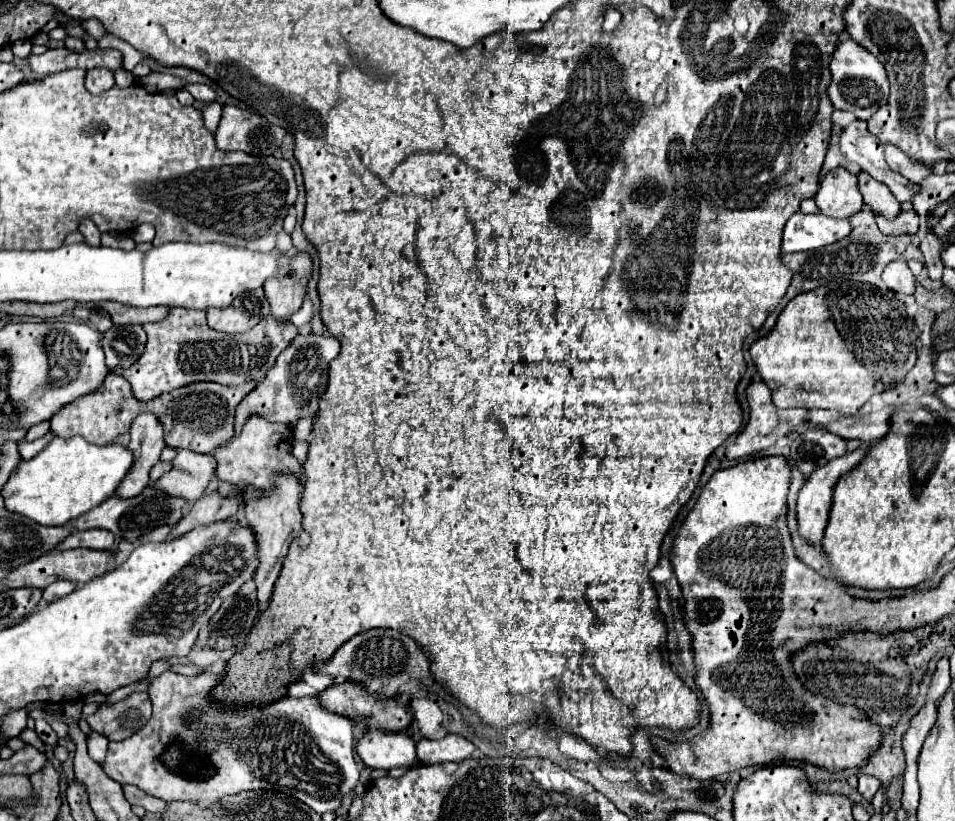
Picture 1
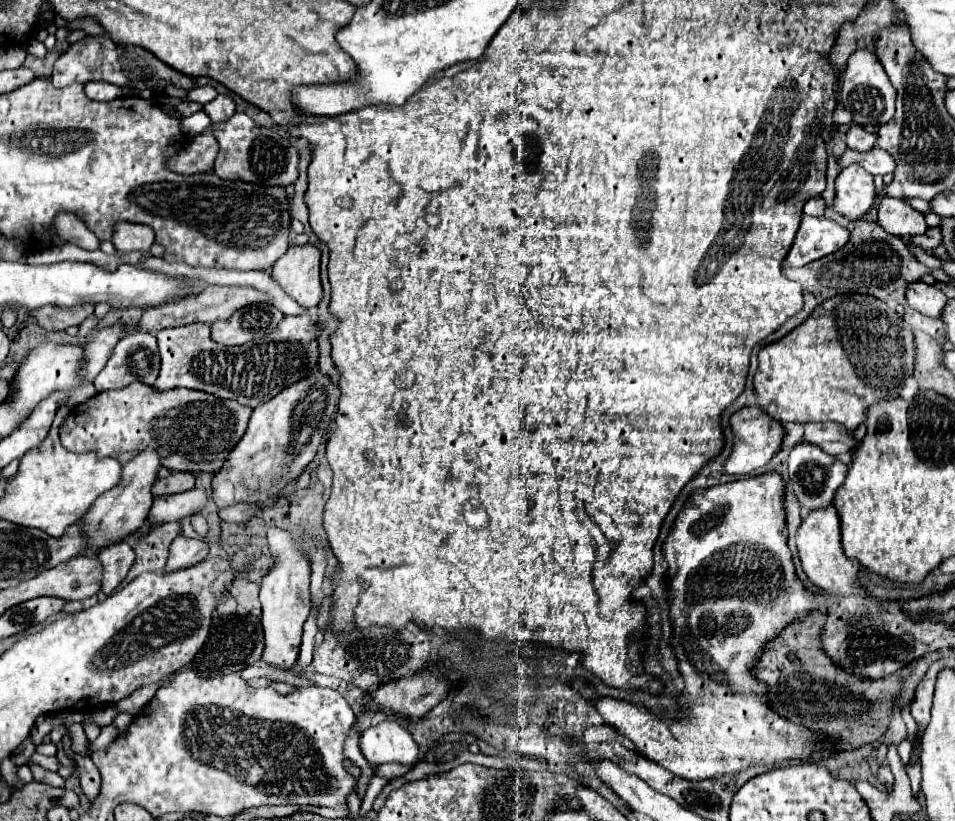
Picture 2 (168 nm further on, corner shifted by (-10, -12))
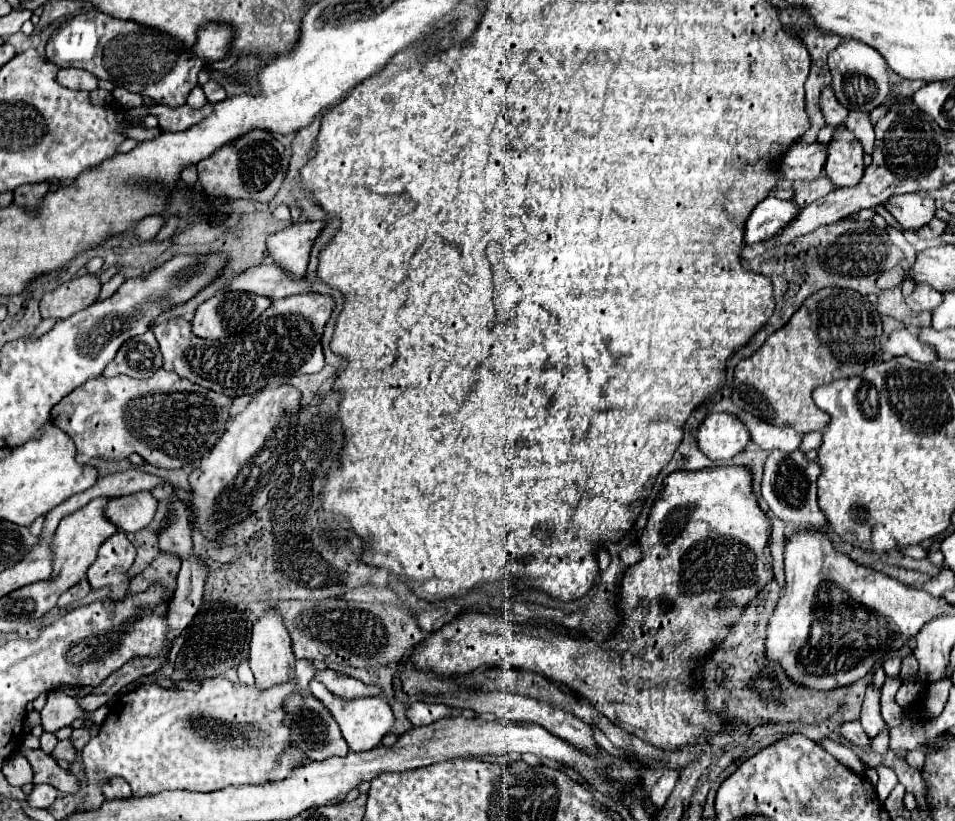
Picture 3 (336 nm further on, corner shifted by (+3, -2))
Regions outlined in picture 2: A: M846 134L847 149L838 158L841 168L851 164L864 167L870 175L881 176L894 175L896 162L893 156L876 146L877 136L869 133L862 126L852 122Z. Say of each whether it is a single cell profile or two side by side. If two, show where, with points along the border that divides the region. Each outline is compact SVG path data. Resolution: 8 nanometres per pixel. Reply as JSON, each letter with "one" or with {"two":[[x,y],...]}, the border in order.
{"A":{"two":[[876,146],[866,152],[847,148]]}}

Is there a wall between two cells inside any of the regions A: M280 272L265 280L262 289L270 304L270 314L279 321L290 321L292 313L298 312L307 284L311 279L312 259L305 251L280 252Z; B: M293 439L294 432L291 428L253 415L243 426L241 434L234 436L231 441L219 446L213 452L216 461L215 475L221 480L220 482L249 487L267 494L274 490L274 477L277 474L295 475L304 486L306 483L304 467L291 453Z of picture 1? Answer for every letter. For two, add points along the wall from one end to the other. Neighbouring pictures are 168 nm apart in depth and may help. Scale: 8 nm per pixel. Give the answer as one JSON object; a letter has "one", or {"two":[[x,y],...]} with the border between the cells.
{"A":"one","B":"one"}

